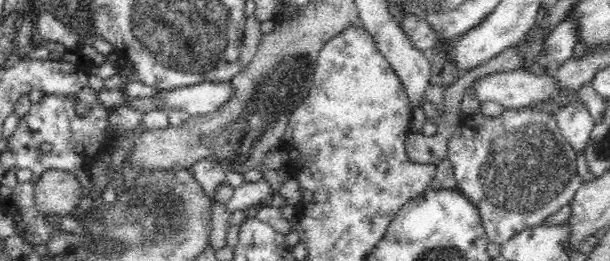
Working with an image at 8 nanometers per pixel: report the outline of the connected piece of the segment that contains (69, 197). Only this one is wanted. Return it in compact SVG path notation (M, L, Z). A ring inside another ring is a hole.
M46 169L36 182L35 202L45 215L72 215L84 199L84 188L72 173Z

